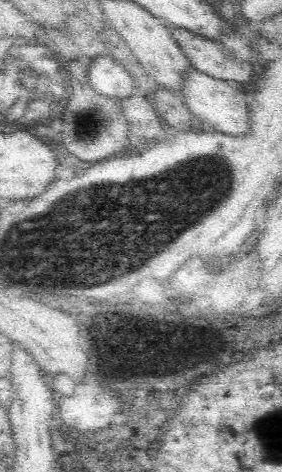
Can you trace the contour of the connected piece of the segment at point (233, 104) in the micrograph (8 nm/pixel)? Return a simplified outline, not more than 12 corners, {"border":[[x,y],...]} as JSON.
{"border":[[188,67],[182,95],[204,131],[245,135],[245,86]]}

